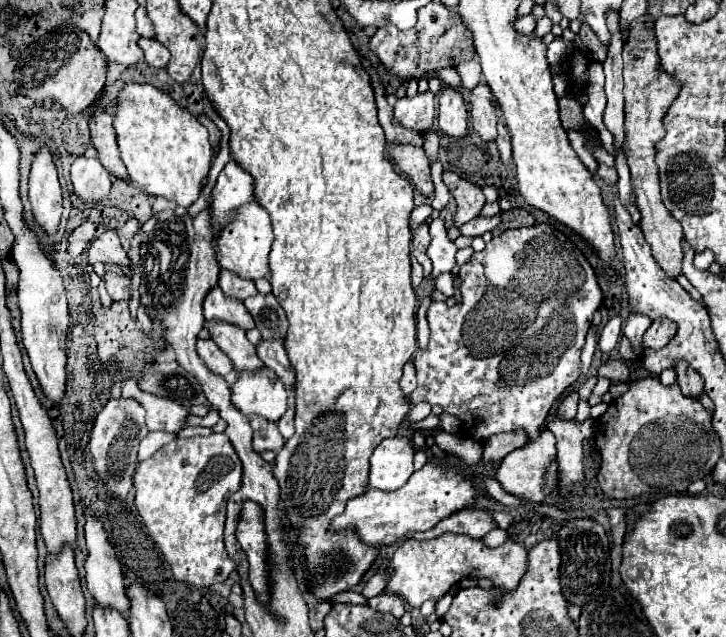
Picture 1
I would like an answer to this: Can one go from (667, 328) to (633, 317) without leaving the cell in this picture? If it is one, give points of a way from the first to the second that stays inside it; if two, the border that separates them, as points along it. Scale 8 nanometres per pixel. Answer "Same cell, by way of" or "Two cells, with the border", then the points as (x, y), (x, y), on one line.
Two cells, with the border (643, 351), (643, 348), (641, 347), (642, 336), (644, 335), (644, 332), (646, 332), (646, 330), (652, 325), (653, 319)

